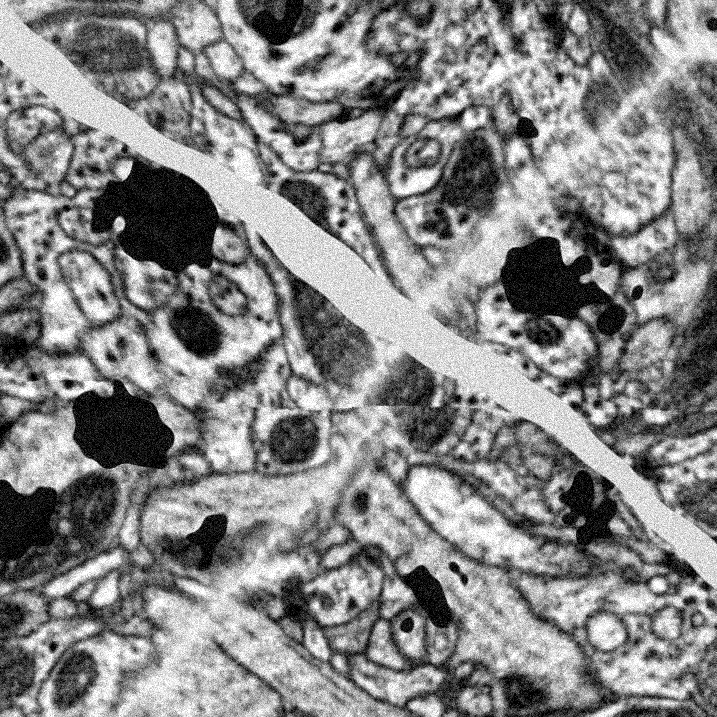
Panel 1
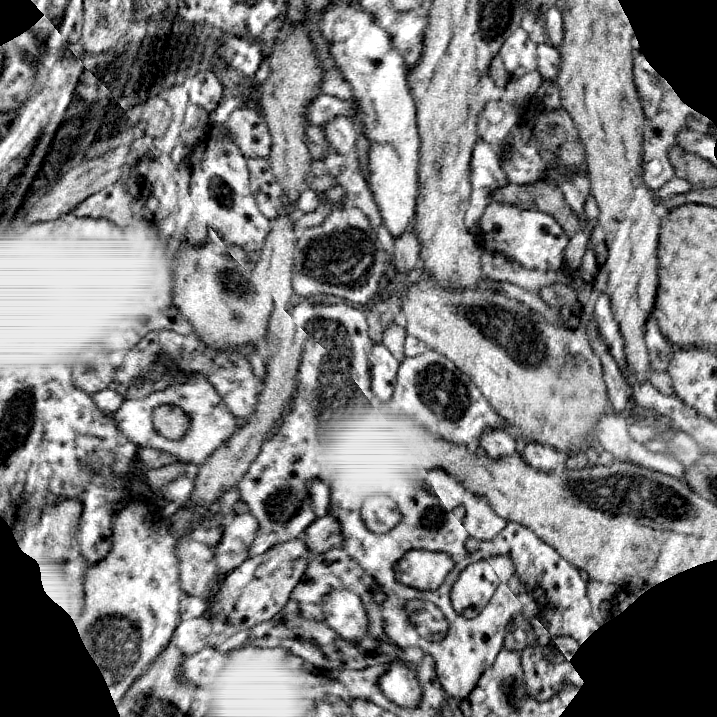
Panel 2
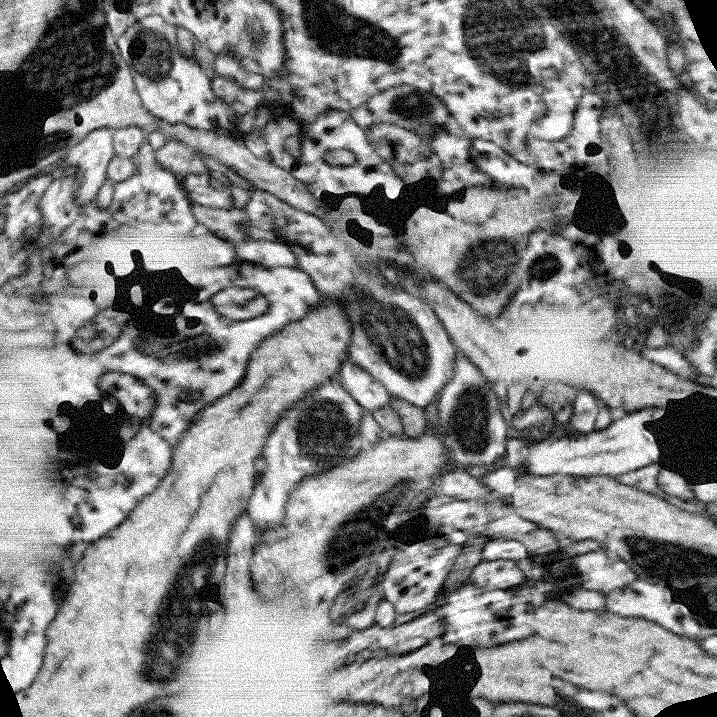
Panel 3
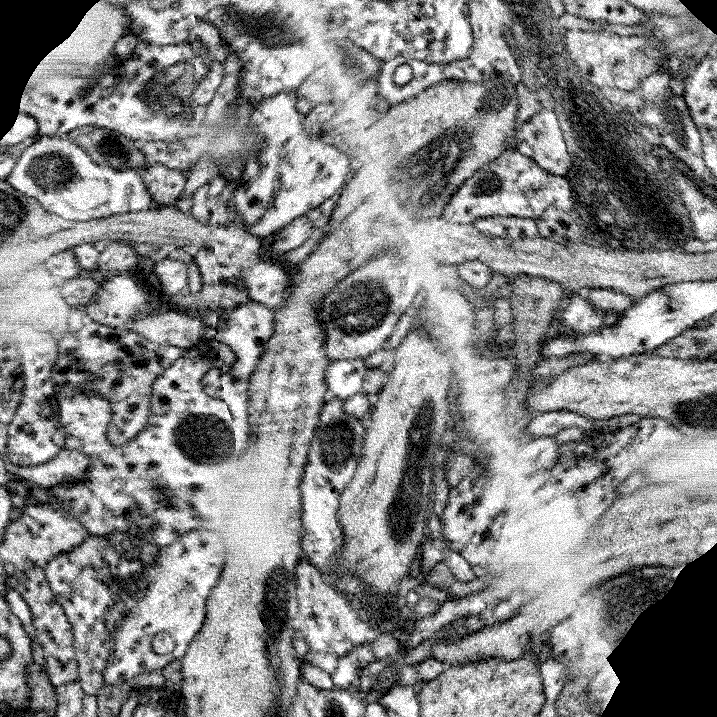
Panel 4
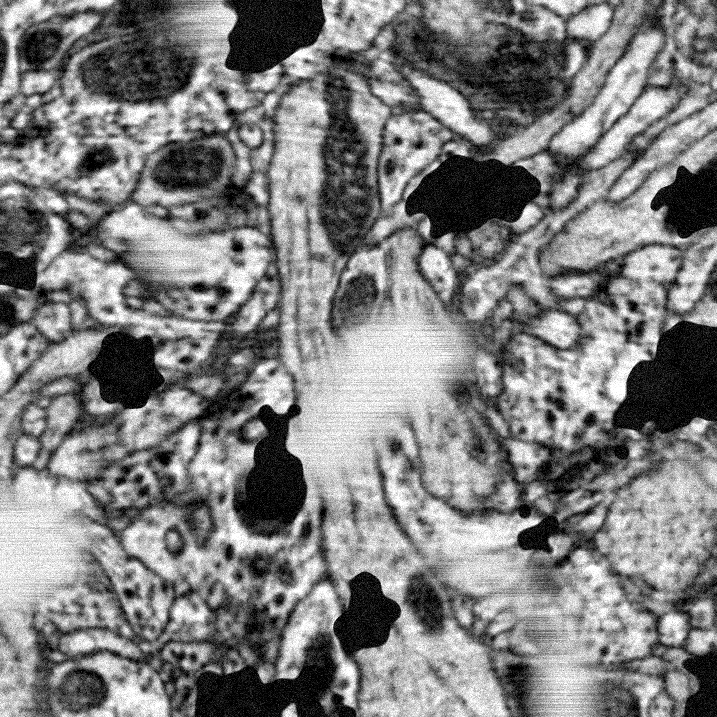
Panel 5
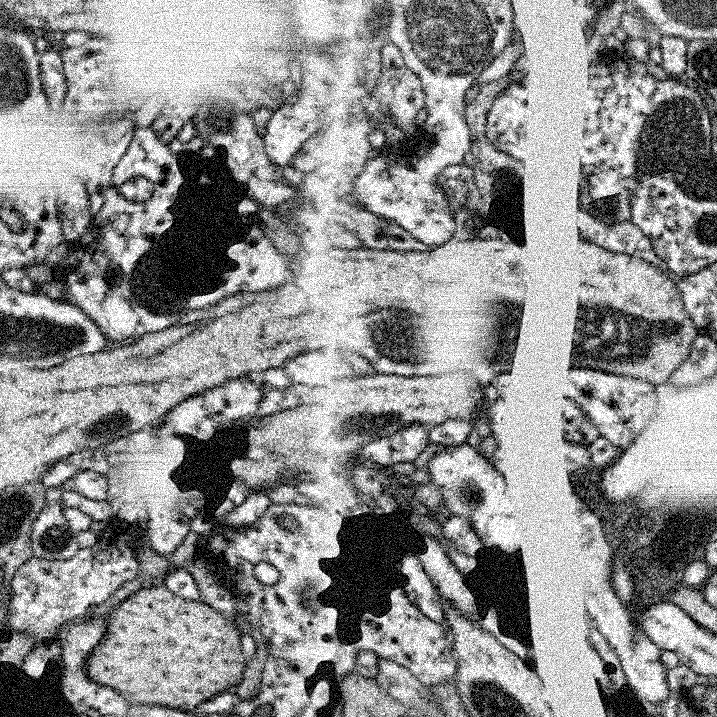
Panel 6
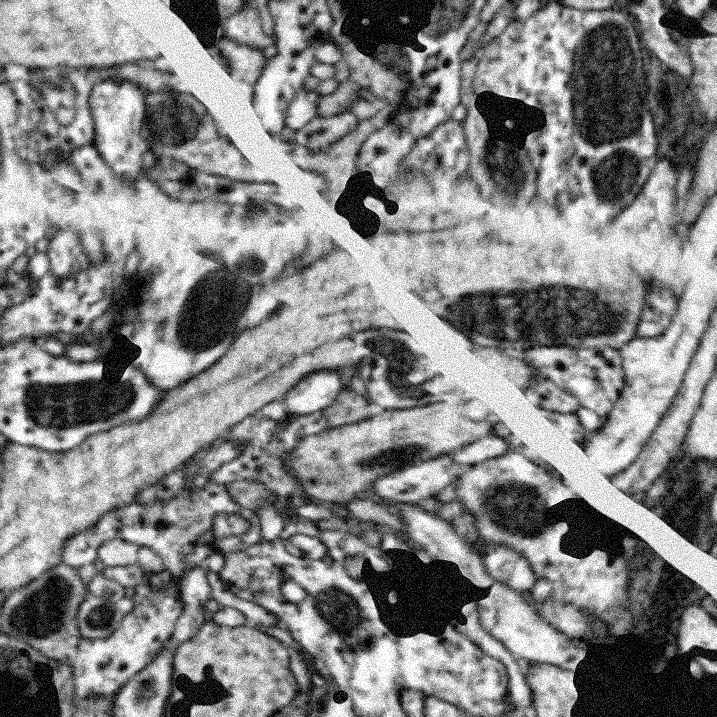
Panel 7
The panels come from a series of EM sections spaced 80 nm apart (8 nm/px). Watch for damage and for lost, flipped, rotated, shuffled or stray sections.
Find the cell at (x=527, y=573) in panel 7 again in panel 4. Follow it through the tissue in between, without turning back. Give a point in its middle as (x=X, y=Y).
(x=582, y=317)

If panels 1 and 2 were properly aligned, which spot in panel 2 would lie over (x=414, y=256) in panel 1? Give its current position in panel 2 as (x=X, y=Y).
(x=267, y=358)

